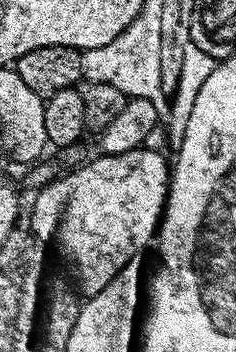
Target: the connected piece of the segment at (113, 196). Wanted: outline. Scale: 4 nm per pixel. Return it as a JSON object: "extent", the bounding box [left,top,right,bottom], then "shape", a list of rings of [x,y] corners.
{"extent":[29,146,169,296],"shape":[[[137,146],[129,152],[112,155],[96,154],[75,170],[60,174],[34,192],[29,230],[40,244],[47,245],[50,239],[55,239],[64,261],[71,266],[79,282],[78,290],[83,290],[84,296],[101,293],[109,281],[119,276],[119,270],[136,258],[142,247],[150,248],[156,238],[159,220],[163,218],[163,208],[167,205],[169,163],[148,147]]]}

